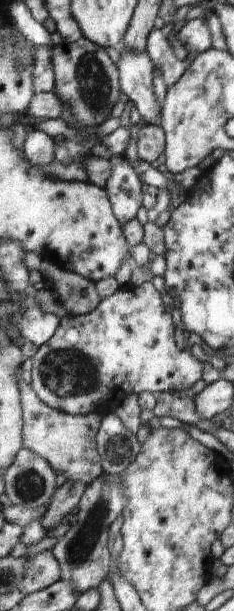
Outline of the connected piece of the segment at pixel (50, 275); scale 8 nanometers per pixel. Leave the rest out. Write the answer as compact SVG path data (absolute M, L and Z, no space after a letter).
M27 251L23 254L23 263L27 270L39 271L53 283L58 295L61 314L83 315L91 313L101 301L95 284L75 272L63 269L41 255Z

